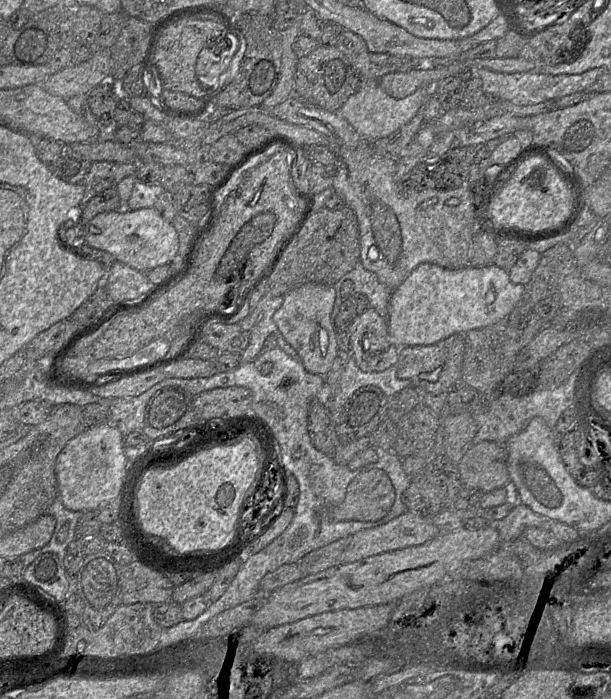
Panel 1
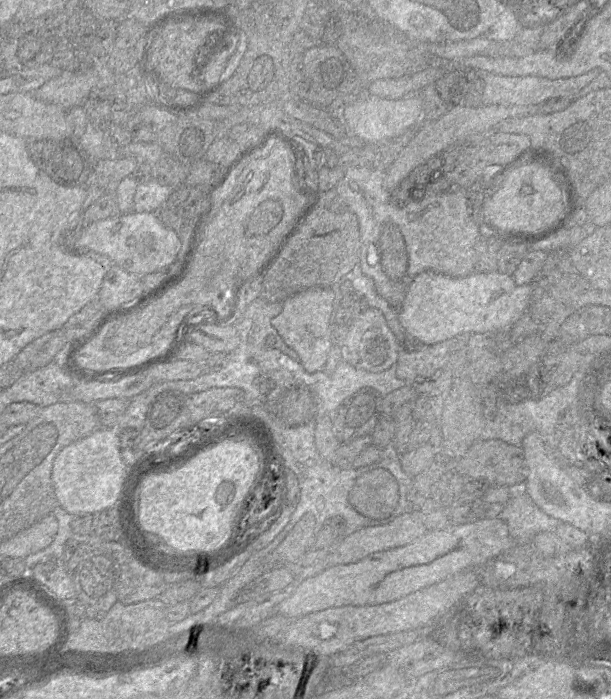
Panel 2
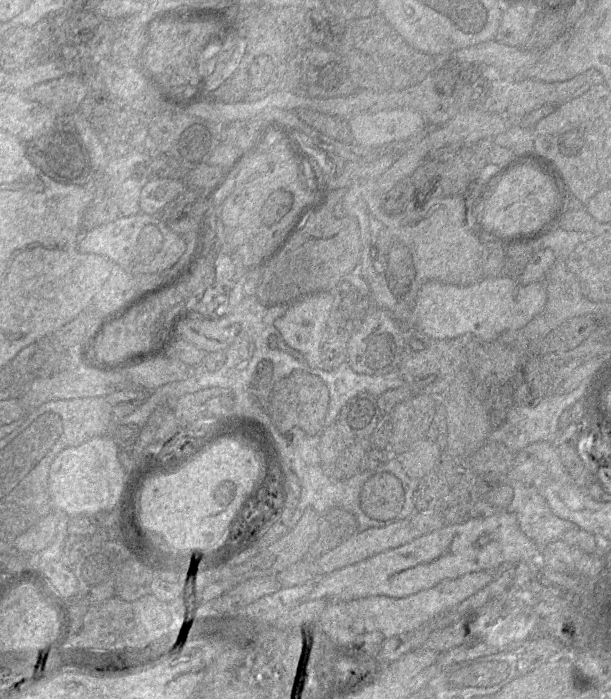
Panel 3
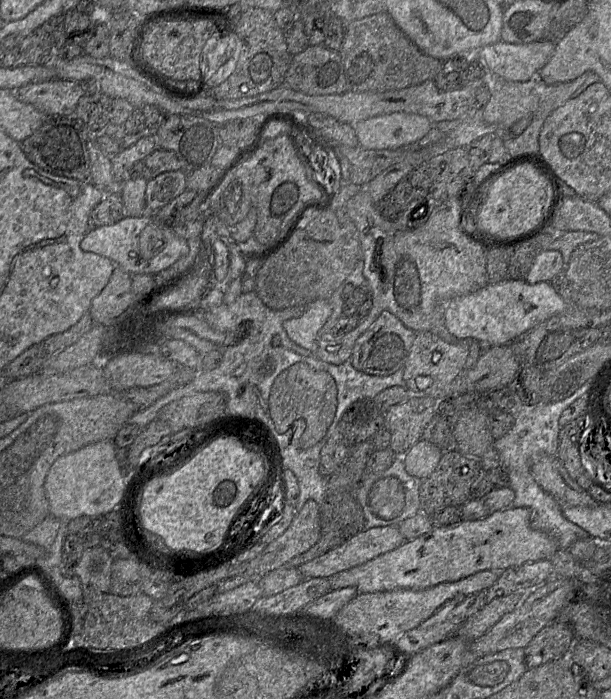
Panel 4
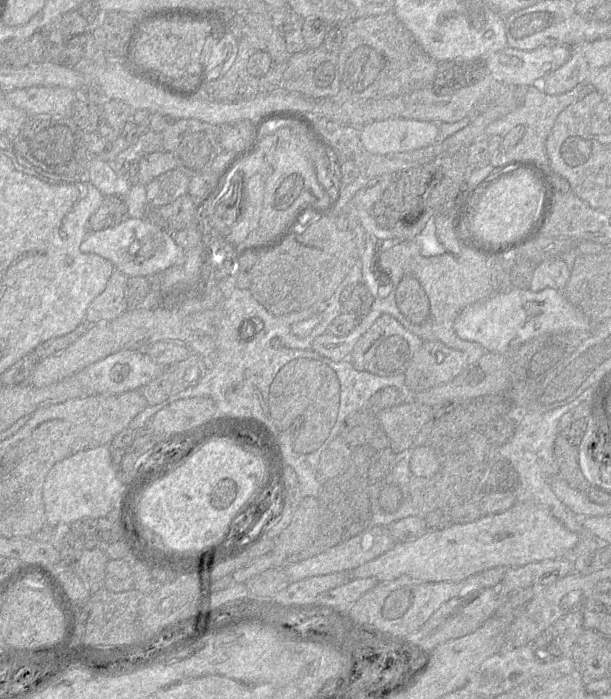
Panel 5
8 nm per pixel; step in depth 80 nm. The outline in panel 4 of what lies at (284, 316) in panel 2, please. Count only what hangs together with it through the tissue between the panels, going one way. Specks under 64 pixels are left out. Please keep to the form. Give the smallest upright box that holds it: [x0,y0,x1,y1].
[284,299,331,357]

